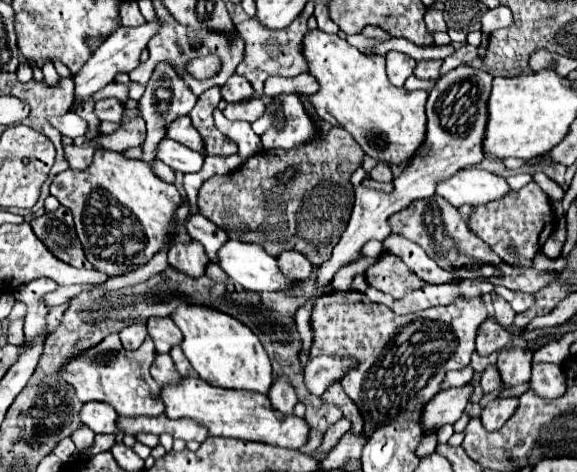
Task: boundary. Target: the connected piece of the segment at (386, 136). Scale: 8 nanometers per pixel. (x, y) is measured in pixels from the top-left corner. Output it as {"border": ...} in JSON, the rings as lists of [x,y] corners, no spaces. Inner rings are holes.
{"border":[[[320,28],[306,32],[302,54],[308,62],[308,72],[320,86],[316,94],[306,96],[320,120],[344,128],[362,146],[364,154],[374,160],[402,164],[414,156],[426,134],[426,90],[408,92],[392,86],[386,78],[384,56],[364,56],[338,34],[326,34]]]}

